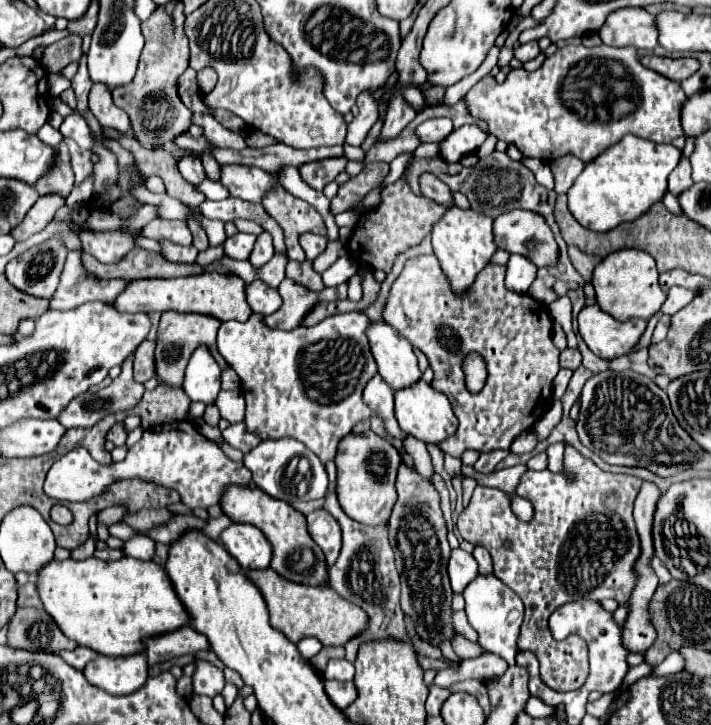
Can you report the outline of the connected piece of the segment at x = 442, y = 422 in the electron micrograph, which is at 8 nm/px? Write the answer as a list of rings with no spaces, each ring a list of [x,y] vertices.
[[[419,381],[419,383],[415,383],[415,387],[409,387],[403,391],[395,391],[395,417],[399,421],[399,427],[405,433],[413,435],[415,439],[419,439],[423,443],[433,443],[433,445],[439,445],[445,439],[449,439],[451,435],[455,435],[455,431],[459,427],[459,421],[453,415],[449,399],[443,393],[435,391],[425,381]]]

